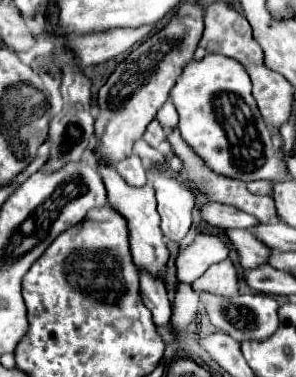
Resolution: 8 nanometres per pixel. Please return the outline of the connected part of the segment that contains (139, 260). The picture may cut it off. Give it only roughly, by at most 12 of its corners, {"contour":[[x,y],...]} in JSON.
{"contour":[[97,166],[109,204],[123,212],[137,268],[165,282],[169,250],[151,186]]}

